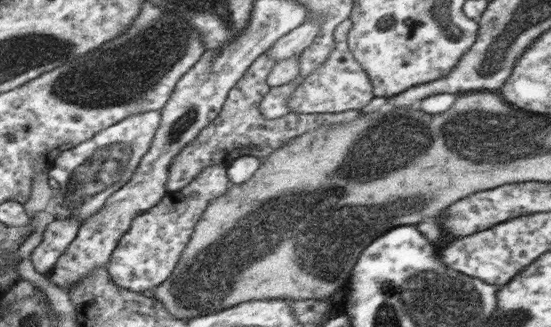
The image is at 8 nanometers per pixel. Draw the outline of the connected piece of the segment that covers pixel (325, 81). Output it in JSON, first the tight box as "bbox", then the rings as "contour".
{"bbox":[288,18,373,114],"contour":[[[350,18],[338,25],[334,31],[334,40],[336,40],[334,55],[330,55],[330,59],[326,59],[322,67],[318,67],[318,71],[314,71],[314,75],[308,75],[306,81],[296,89],[296,93],[292,93],[288,100],[288,107],[292,108],[292,112],[338,114],[346,111],[361,111],[373,100],[370,78],[349,50],[347,35],[352,26],[353,21]]]}

